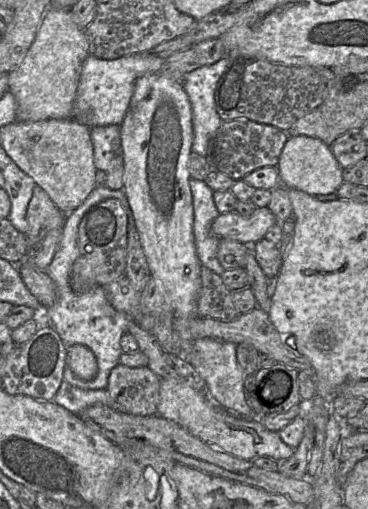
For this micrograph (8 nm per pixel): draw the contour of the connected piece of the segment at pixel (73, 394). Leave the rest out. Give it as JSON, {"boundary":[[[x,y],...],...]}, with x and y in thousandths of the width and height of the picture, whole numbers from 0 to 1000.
{"boundary":[[[174,749],[141,788],[207,815],[255,794],[299,800],[299,780],[288,764],[226,764]]]}

